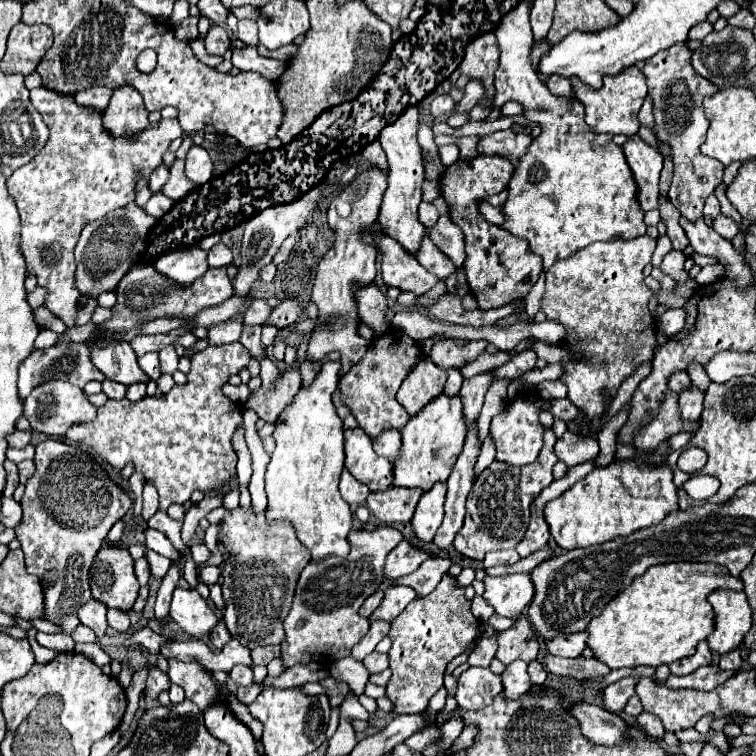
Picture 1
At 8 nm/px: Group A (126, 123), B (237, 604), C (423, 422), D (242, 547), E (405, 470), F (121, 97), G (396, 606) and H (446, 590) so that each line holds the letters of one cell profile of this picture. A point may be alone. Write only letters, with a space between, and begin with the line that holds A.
A F
B D
C E
G
H

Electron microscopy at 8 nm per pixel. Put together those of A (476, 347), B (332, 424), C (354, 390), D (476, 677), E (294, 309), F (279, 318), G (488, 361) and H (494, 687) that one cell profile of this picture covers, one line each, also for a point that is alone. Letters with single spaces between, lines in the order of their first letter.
A
B
C
D H
E F
G

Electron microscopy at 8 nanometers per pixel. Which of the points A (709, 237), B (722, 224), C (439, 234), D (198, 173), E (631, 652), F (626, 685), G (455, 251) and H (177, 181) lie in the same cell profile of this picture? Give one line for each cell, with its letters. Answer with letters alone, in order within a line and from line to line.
A
B
C G
D
E
F
H

